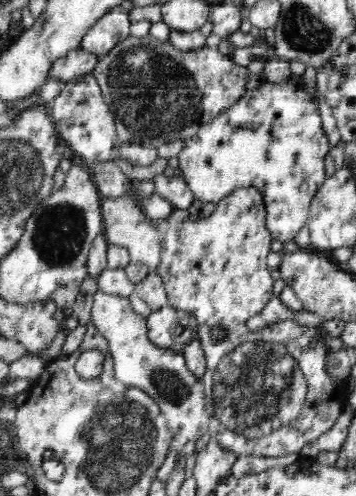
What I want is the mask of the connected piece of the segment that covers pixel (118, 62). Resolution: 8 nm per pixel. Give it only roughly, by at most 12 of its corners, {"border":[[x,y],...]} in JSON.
{"border":[[130,34],[99,58],[123,144],[156,149],[239,104],[219,49]]}

